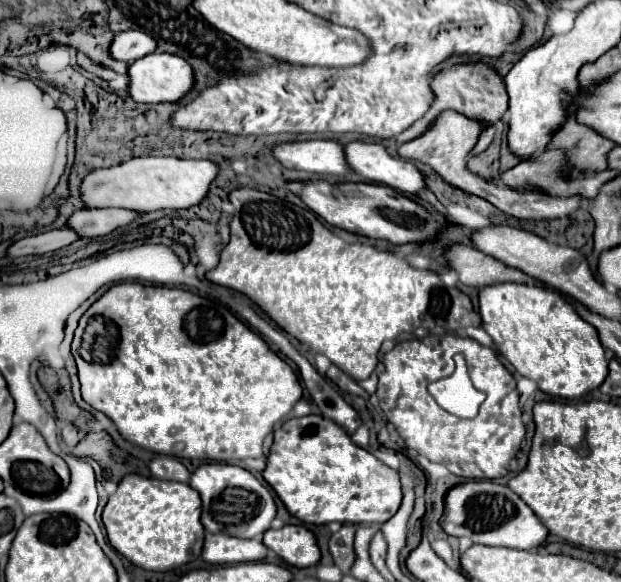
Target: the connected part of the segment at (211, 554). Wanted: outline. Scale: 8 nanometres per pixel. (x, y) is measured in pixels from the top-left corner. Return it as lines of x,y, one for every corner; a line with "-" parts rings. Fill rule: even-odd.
207,533
203,545
203,561
213,565
225,563
245,563
245,561
261,561
265,559
267,547
261,539
237,539
219,533

